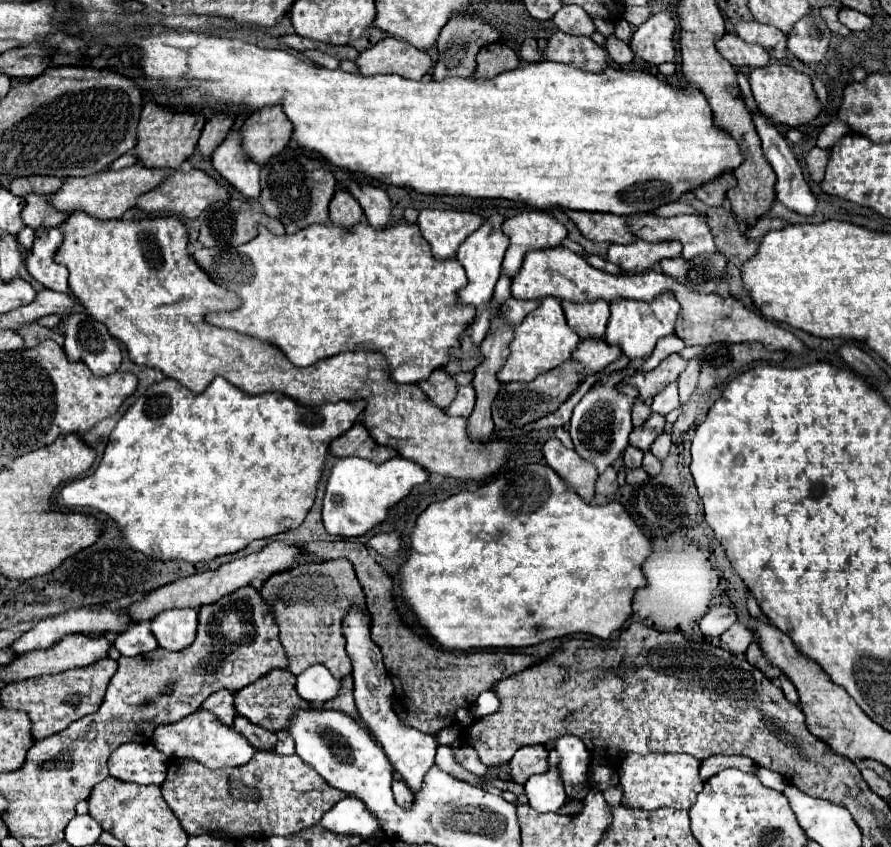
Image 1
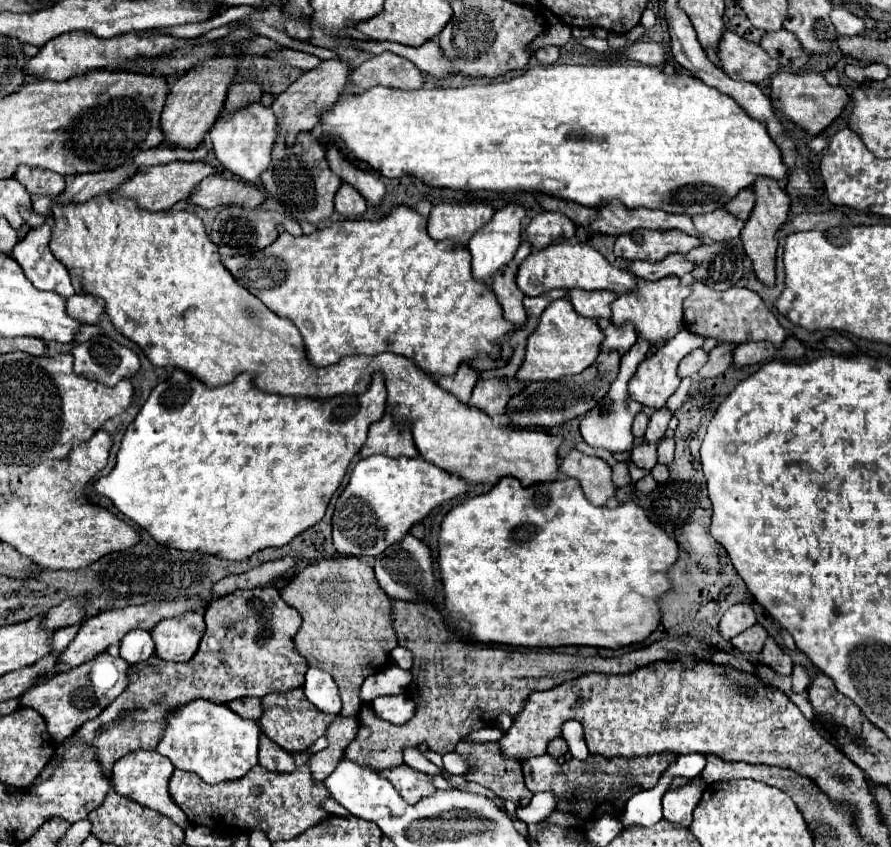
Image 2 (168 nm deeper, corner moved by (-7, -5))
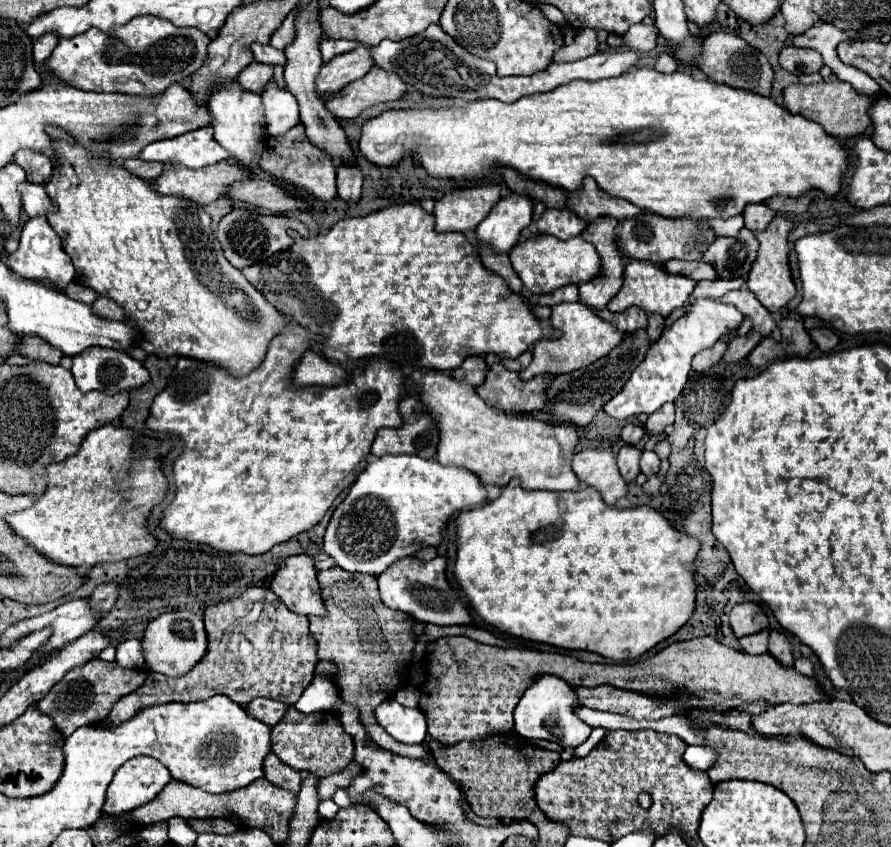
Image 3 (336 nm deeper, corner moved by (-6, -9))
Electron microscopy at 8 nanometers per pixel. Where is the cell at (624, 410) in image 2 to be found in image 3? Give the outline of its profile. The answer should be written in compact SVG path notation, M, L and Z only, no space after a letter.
M649 319L647 323L647 335L649 335L649 343L655 343L663 333L663 319Z

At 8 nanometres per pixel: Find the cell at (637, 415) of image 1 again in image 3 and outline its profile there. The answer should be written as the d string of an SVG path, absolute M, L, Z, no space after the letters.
M627 423L623 427L623 431L621 431L621 439L625 443L629 443L629 445L639 445L643 435L645 435L645 429L641 425L637 425L637 423Z

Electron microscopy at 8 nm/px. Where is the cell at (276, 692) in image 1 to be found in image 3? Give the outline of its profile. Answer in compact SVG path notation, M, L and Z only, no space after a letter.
M291 705L283 719L271 727L271 751L289 767L299 771L311 771L319 777L327 777L339 771L339 767L347 763L347 759L353 759L353 747L353 737L345 735L343 725L331 713L305 715L297 711L295 705Z

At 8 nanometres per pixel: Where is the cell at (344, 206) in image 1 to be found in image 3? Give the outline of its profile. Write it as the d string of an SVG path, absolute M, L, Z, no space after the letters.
M337 167L337 195L345 203L357 203L361 199L363 175L357 167Z

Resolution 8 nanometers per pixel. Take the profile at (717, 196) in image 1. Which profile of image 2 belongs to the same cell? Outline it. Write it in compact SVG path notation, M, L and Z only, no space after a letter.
M744 189L744 191L740 191L738 197L732 199L724 209L726 209L728 213L732 213L734 217L746 221L746 219L750 217L750 213L752 213L754 201L756 201L756 199L754 199L754 191L752 191L752 189Z

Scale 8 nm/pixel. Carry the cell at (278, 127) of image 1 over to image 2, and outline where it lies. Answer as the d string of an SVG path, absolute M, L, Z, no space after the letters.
M340 59L322 61L322 65L318 65L316 69L304 71L284 93L276 97L272 111L278 119L280 133L286 135L288 145L294 143L300 131L312 131L312 127L320 123L320 111L328 111L328 107L332 107L332 103L336 103L336 99L346 91L348 75L350 75L348 63L342 63Z

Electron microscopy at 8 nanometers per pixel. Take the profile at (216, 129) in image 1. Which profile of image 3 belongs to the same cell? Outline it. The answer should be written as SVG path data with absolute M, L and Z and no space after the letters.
M253 61L251 65L247 65L247 67L241 71L237 83L239 83L245 91L251 91L251 93L261 95L261 93L265 91L265 85L271 81L271 77L273 77L273 67L271 67L271 65L263 65L263 63L255 63L255 61Z

